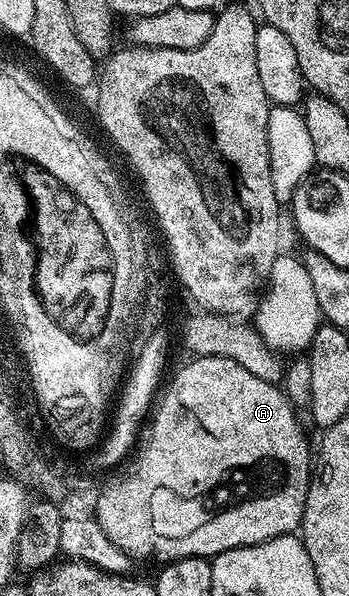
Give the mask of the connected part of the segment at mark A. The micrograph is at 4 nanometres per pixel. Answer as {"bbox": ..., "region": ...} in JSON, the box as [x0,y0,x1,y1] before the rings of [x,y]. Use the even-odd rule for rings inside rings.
{"bbox":[96,356,312,562],"region":[[[196,356],[196,357],[193,357],[193,358],[190,358],[190,359],[187,359],[187,361],[188,361],[188,362],[187,362],[187,364],[186,364],[186,365],[184,365],[184,366],[183,366],[183,368],[182,368],[182,369],[180,369],[180,370],[179,370],[179,372],[178,372],[178,373],[176,373],[176,374],[175,374],[175,376],[174,376],[174,377],[172,377],[172,378],[171,378],[171,380],[170,380],[170,385],[168,385],[168,386],[167,386],[167,388],[166,388],[166,393],[164,393],[164,394],[163,394],[163,396],[162,396],[162,401],[160,401],[160,400],[161,400],[161,396],[160,396],[160,399],[159,399],[159,400],[158,400],[158,401],[157,401],[157,404],[156,404],[156,407],[155,407],[155,408],[154,408],[154,409],[153,409],[153,412],[152,412],[152,418],[153,418],[153,416],[154,416],[154,421],[152,421],[152,422],[151,422],[151,420],[150,420],[150,421],[149,421],[149,424],[148,424],[148,428],[149,428],[149,426],[150,426],[150,437],[148,437],[148,438],[147,438],[147,440],[146,440],[146,445],[144,445],[144,446],[143,446],[143,448],[142,448],[142,449],[140,449],[140,448],[141,448],[141,447],[139,447],[139,448],[138,448],[138,449],[137,449],[137,452],[136,452],[136,455],[137,455],[137,454],[138,454],[138,457],[136,457],[136,458],[135,458],[135,460],[134,460],[134,465],[132,465],[132,466],[131,466],[131,468],[130,468],[130,469],[128,469],[128,470],[127,470],[127,472],[122,472],[122,471],[119,471],[119,472],[118,472],[118,473],[117,473],[117,474],[114,474],[114,475],[118,475],[118,474],[119,474],[119,476],[114,476],[114,477],[112,477],[112,478],[111,478],[111,480],[110,480],[110,477],[109,477],[109,479],[107,479],[107,480],[106,480],[106,481],[105,481],[105,484],[104,484],[104,487],[103,487],[103,488],[102,488],[102,489],[101,489],[101,492],[100,492],[100,494],[99,494],[99,502],[98,502],[98,509],[97,509],[97,513],[96,513],[96,519],[97,519],[97,522],[98,522],[98,525],[99,525],[99,526],[100,526],[100,527],[102,527],[102,529],[103,529],[103,530],[104,530],[104,532],[105,532],[105,533],[106,533],[106,534],[108,534],[108,538],[112,538],[112,542],[116,542],[116,544],[117,544],[117,545],[118,545],[118,546],[120,546],[120,548],[121,548],[121,549],[122,549],[122,550],[124,550],[124,551],[125,551],[125,552],[127,552],[127,553],[129,553],[129,555],[130,555],[130,556],[131,556],[131,557],[132,557],[132,558],[133,558],[133,559],[134,559],[134,560],[135,560],[135,561],[138,561],[138,560],[158,560],[158,561],[157,561],[157,562],[169,562],[169,561],[171,561],[171,560],[183,560],[183,559],[184,559],[184,558],[192,558],[192,557],[193,557],[193,556],[204,556],[204,557],[207,557],[207,558],[213,558],[213,557],[216,557],[216,556],[218,556],[218,555],[219,555],[219,554],[220,554],[220,553],[222,553],[222,552],[223,552],[223,551],[224,551],[224,550],[236,550],[236,549],[237,549],[237,548],[243,548],[243,547],[244,547],[244,546],[256,546],[256,545],[257,545],[257,544],[263,544],[263,543],[264,543],[264,542],[268,542],[268,541],[269,541],[269,540],[271,540],[271,539],[272,539],[272,538],[280,538],[280,537],[281,537],[281,536],[289,536],[289,535],[291,535],[291,534],[294,534],[294,533],[297,533],[297,532],[298,532],[298,531],[299,531],[299,528],[300,528],[300,525],[301,525],[301,522],[302,522],[302,515],[303,515],[303,514],[304,514],[304,502],[305,502],[305,501],[306,501],[306,495],[307,495],[307,494],[308,494],[308,490],[309,490],[309,489],[310,489],[310,481],[311,481],[311,479],[312,479],[312,444],[309,444],[309,442],[308,442],[308,441],[306,441],[306,436],[305,436],[305,434],[304,434],[304,433],[302,433],[302,428],[301,428],[301,426],[300,426],[300,425],[298,425],[298,416],[299,416],[299,413],[298,413],[298,412],[297,412],[297,411],[296,411],[296,409],[295,409],[295,407],[294,407],[294,405],[293,405],[293,404],[290,404],[290,402],[289,402],[289,398],[288,398],[288,397],[286,397],[286,393],[284,393],[284,392],[283,392],[283,389],[282,389],[282,388],[281,388],[281,387],[279,387],[279,385],[277,385],[277,384],[269,384],[269,383],[268,383],[268,382],[264,382],[264,378],[256,378],[256,374],[252,374],[252,373],[251,373],[251,372],[249,372],[249,371],[248,371],[248,370],[244,370],[244,366],[240,366],[240,365],[239,365],[239,364],[237,364],[237,363],[236,363],[236,362],[232,362],[232,361],[231,361],[231,360],[229,360],[229,359],[228,359],[228,358],[220,358],[220,357],[219,357],[219,356]]]}

